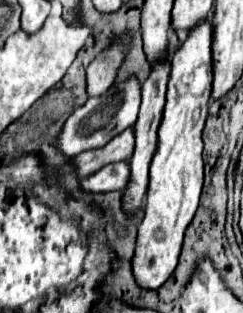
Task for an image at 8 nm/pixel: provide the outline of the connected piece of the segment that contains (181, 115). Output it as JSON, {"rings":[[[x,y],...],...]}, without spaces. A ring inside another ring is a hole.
{"rings":[[[212,22],[198,24],[172,56],[170,82],[166,92],[164,118],[158,130],[158,148],[150,164],[150,186],[146,194],[144,220],[138,226],[132,274],[140,288],[156,290],[174,272],[182,248],[184,232],[198,208],[204,162],[202,162],[202,128],[208,116],[212,92]]]}

